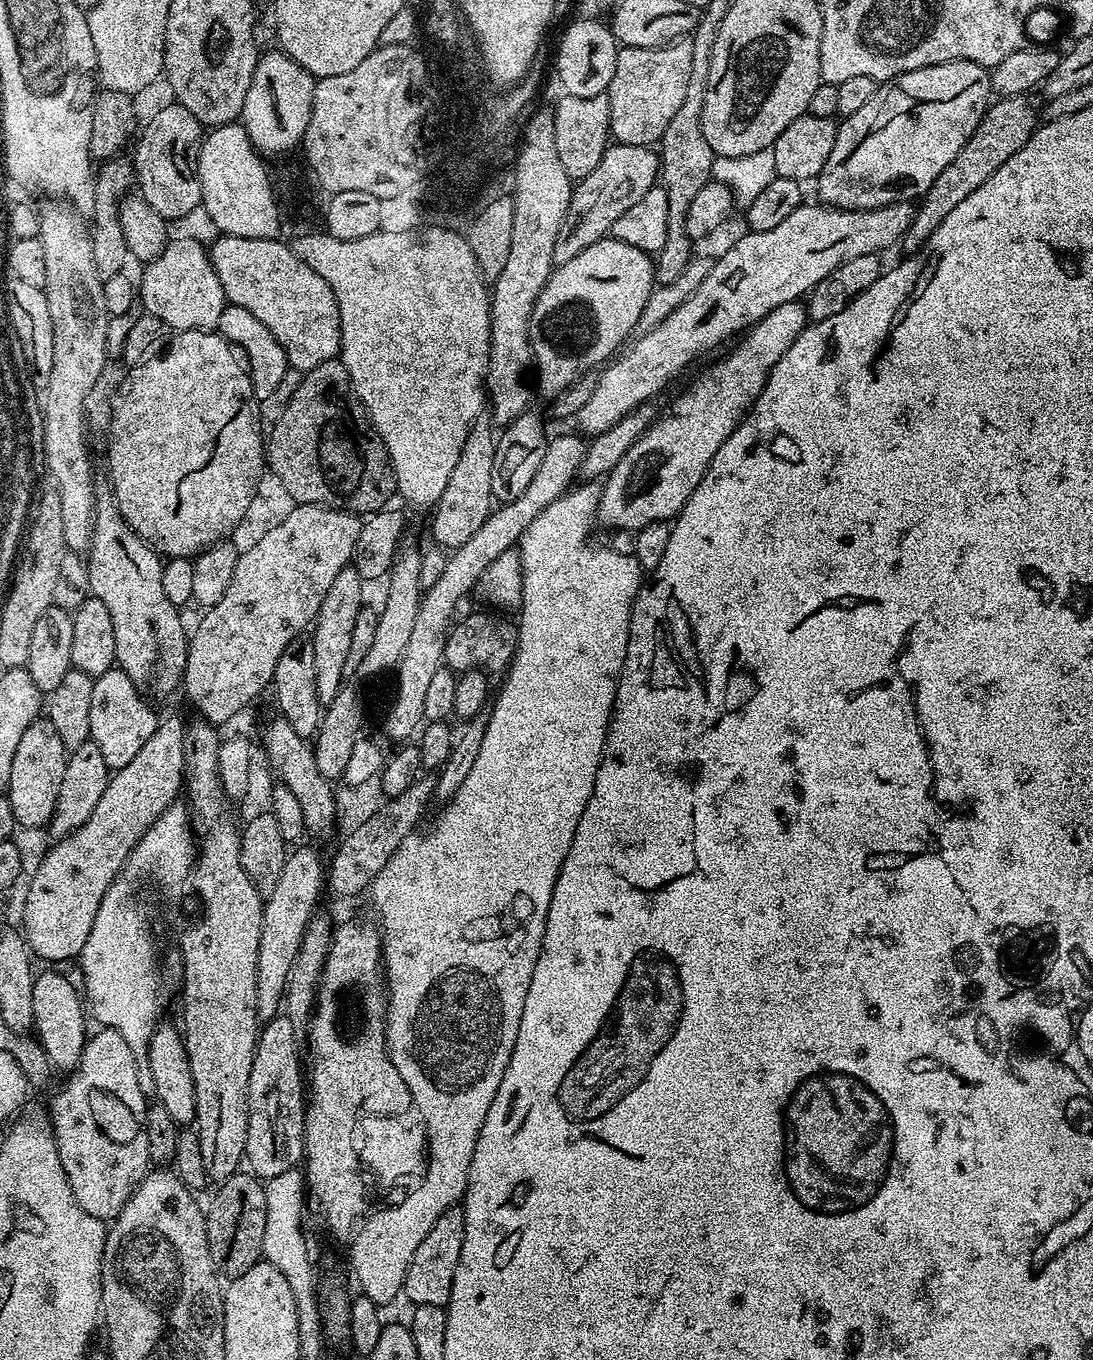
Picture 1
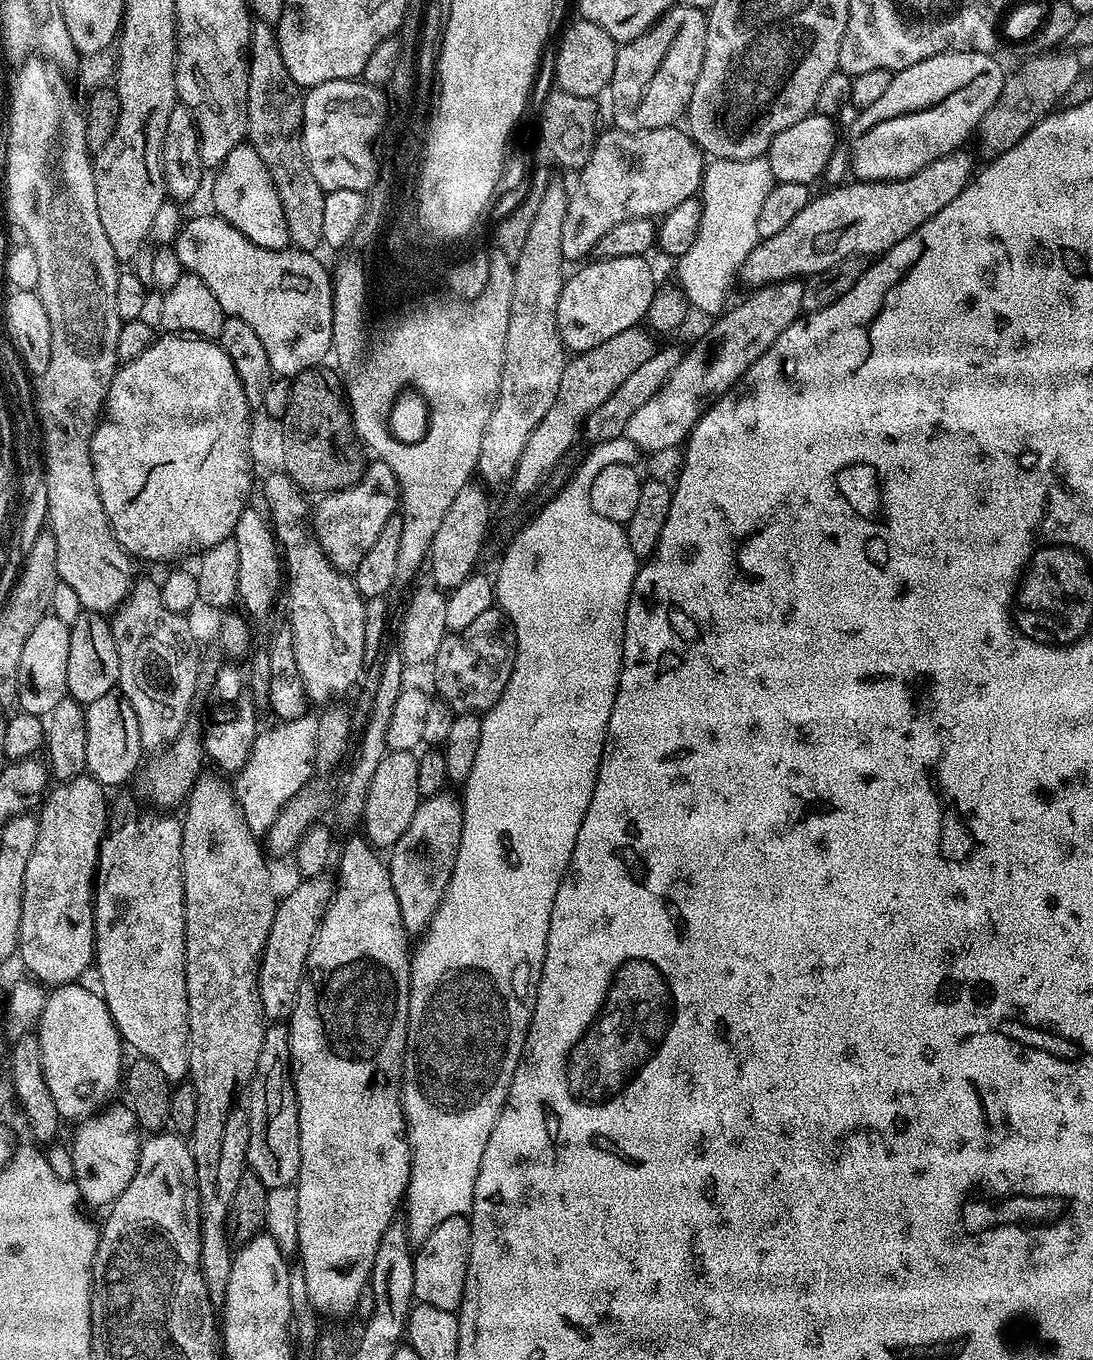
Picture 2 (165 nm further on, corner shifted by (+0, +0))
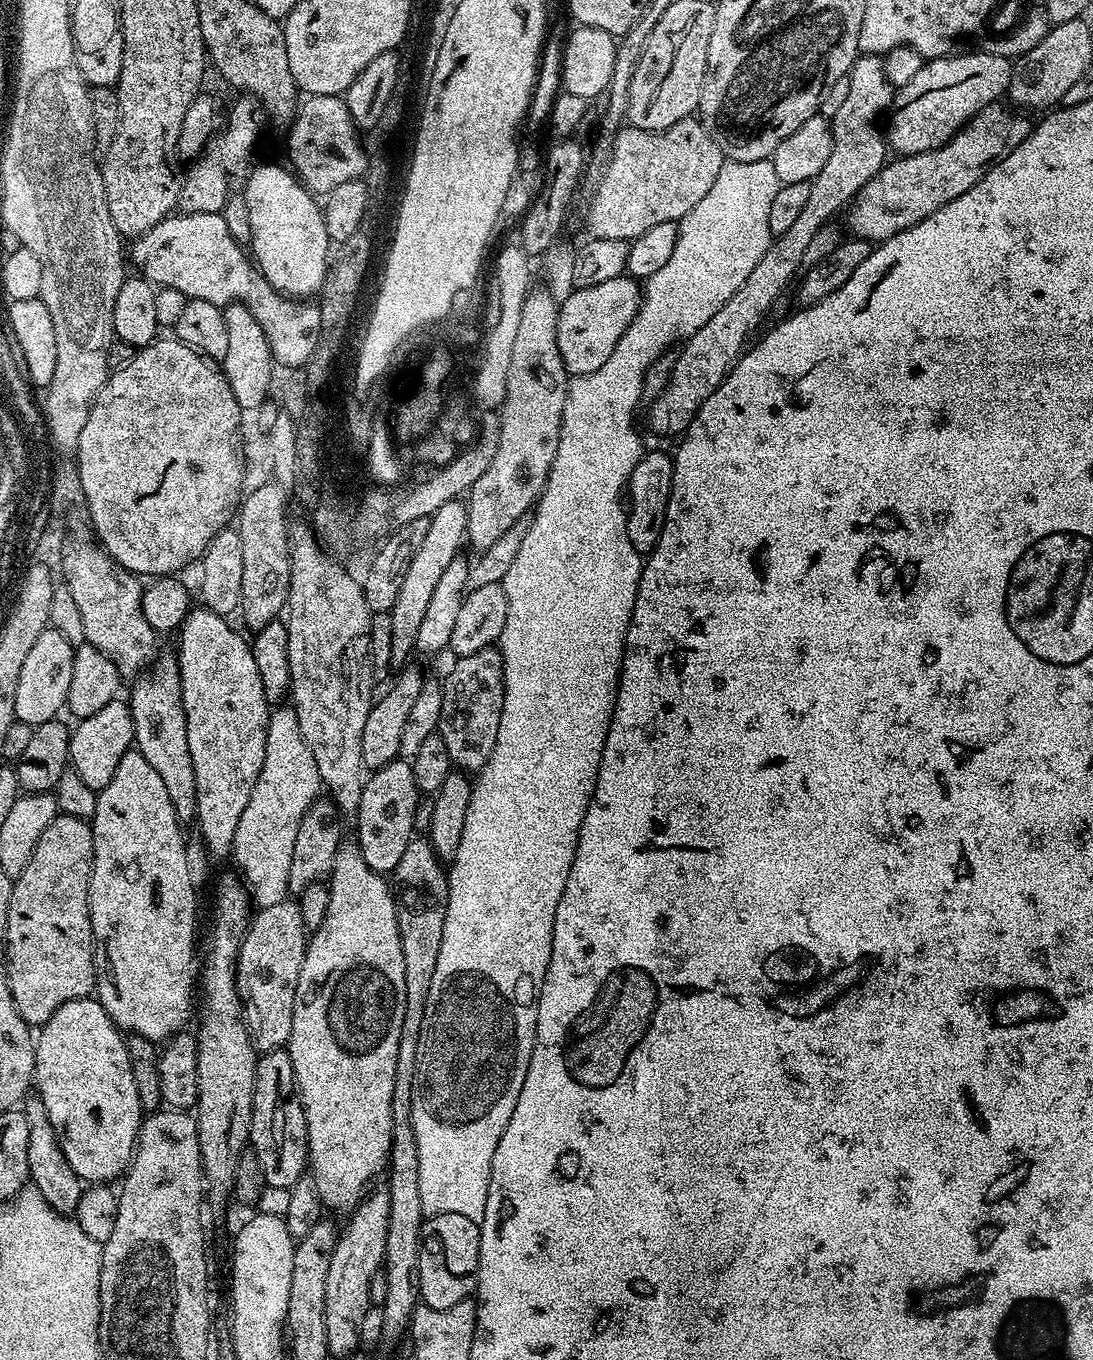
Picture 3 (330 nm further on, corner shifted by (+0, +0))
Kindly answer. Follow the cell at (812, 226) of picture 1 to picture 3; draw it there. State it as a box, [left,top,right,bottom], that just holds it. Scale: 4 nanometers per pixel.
[847,103,1034,242]

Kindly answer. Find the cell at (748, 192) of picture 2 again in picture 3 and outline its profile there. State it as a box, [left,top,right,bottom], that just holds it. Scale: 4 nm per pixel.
[412,159,780,1222]

